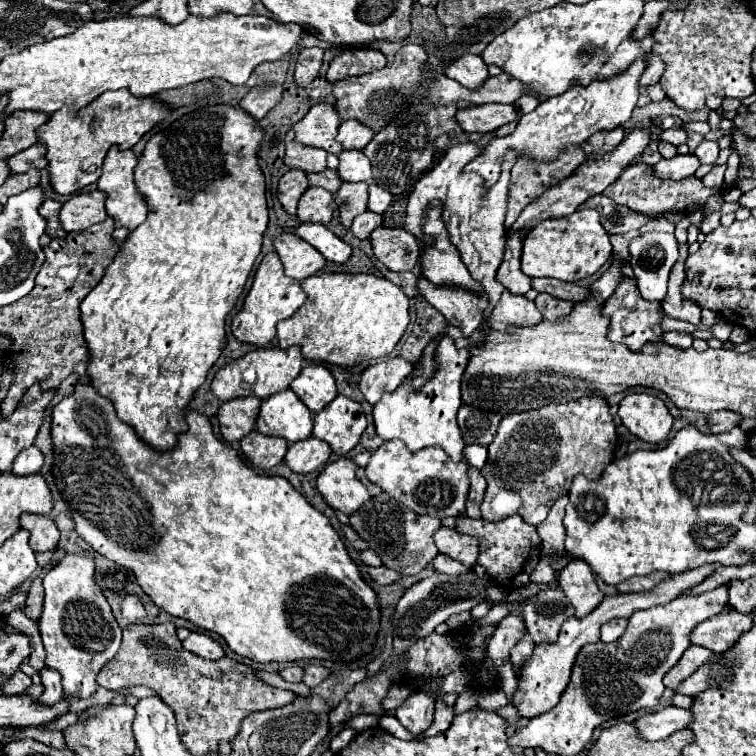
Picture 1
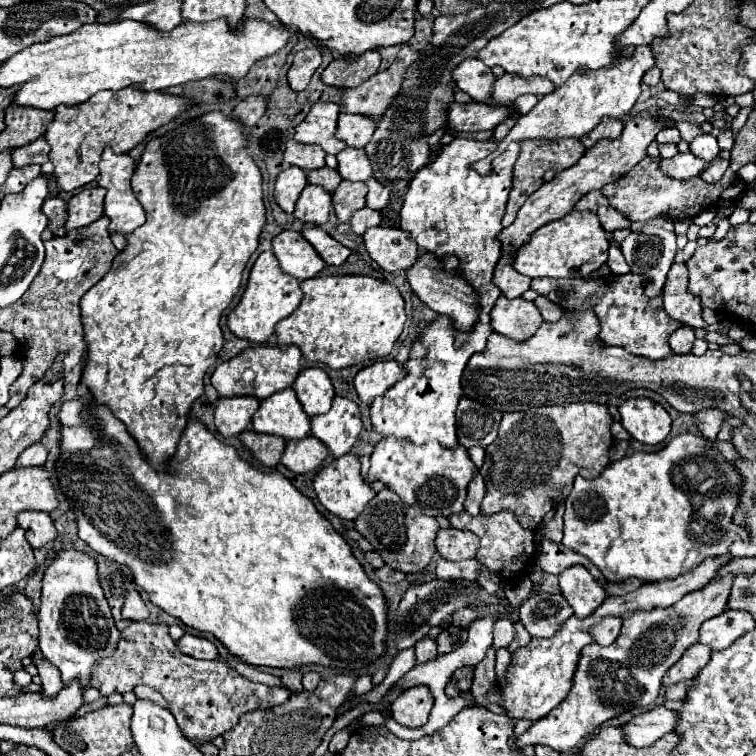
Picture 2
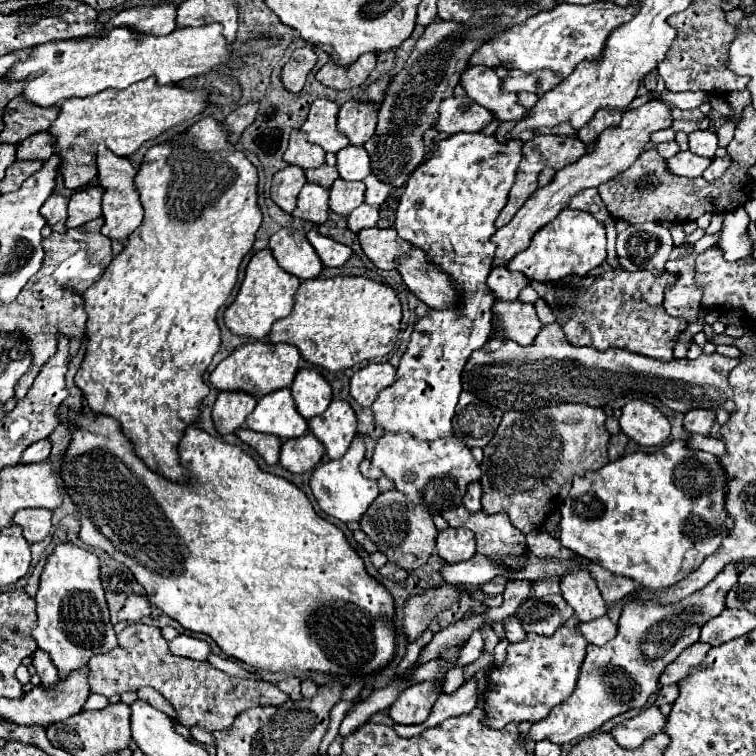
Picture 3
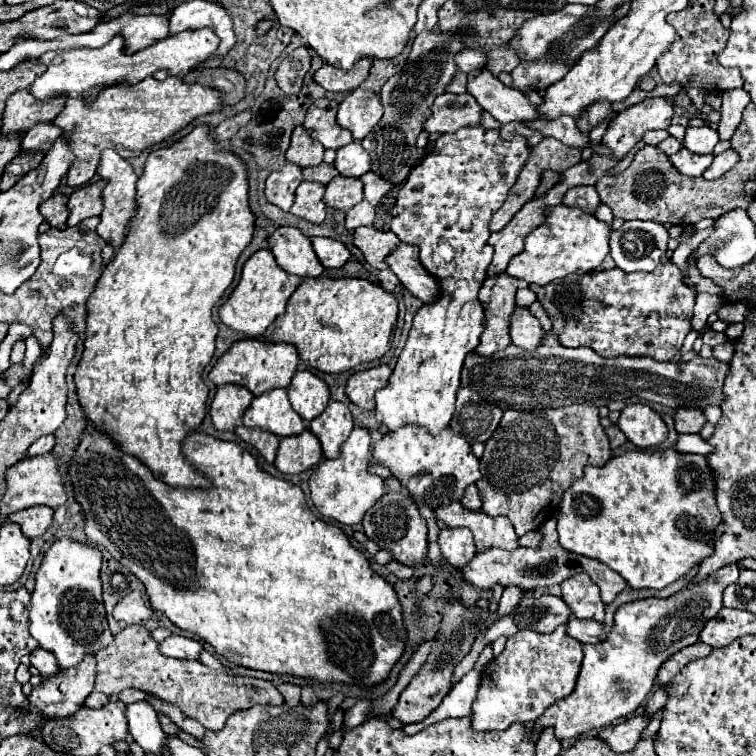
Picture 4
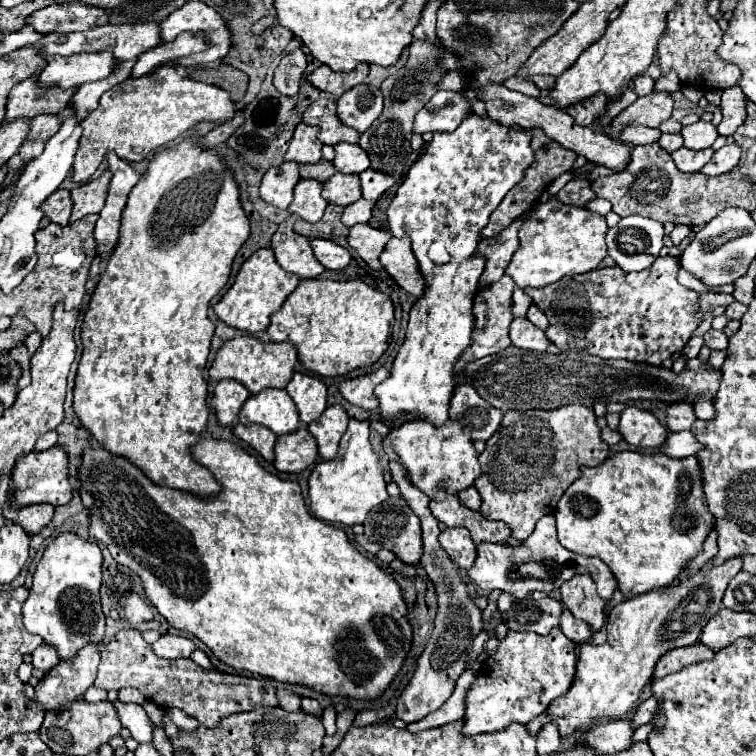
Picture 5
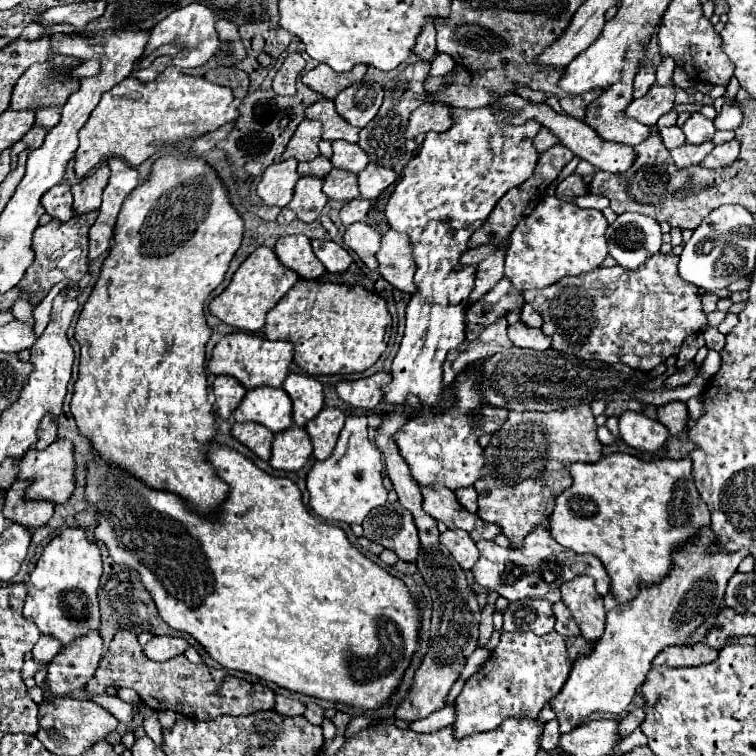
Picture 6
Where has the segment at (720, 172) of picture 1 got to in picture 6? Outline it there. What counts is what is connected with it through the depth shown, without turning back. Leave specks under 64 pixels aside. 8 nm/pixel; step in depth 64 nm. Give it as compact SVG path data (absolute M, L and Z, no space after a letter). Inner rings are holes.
M730 140L730 142L724 142L724 144L718 144L714 146L714 150L704 158L704 168L720 168L724 164L730 164L732 160L736 160L736 154L740 152L740 144L738 140Z

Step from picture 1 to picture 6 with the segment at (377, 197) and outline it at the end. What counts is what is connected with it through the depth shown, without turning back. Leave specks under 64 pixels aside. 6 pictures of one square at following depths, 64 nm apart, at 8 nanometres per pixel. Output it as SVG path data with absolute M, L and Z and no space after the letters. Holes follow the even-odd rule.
M370 162L360 174L358 174L358 184L360 184L360 194L364 198L376 198L386 190L392 182L396 180L396 174L390 168L384 168L376 162Z

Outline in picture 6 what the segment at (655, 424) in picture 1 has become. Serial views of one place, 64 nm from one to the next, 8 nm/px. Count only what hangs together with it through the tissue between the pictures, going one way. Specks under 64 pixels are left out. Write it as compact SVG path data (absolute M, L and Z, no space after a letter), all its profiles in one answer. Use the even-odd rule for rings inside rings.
M628 410L620 416L620 436L628 446L654 454L666 448L670 432L658 420Z

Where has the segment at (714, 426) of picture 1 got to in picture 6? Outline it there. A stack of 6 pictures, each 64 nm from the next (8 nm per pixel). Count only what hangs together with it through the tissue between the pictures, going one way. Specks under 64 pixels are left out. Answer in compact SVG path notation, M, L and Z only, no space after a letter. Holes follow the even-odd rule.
M668 402L664 406L658 406L656 412L658 412L658 420L670 430L671 436L676 436L684 430L684 424L688 420L684 402Z

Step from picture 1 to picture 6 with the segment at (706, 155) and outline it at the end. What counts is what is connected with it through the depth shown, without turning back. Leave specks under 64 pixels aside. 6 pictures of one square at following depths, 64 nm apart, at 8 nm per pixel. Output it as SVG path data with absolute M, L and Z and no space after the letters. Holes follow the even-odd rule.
M692 112L690 118L684 122L682 130L686 134L688 144L702 144L704 140L712 140L712 136L716 132L712 120L702 116L700 112Z

